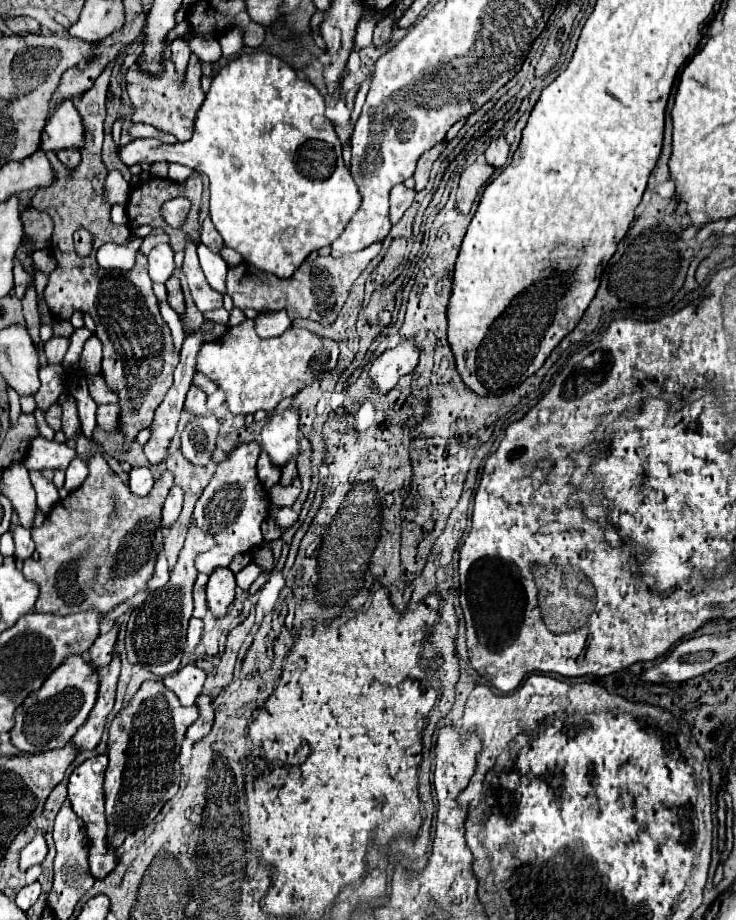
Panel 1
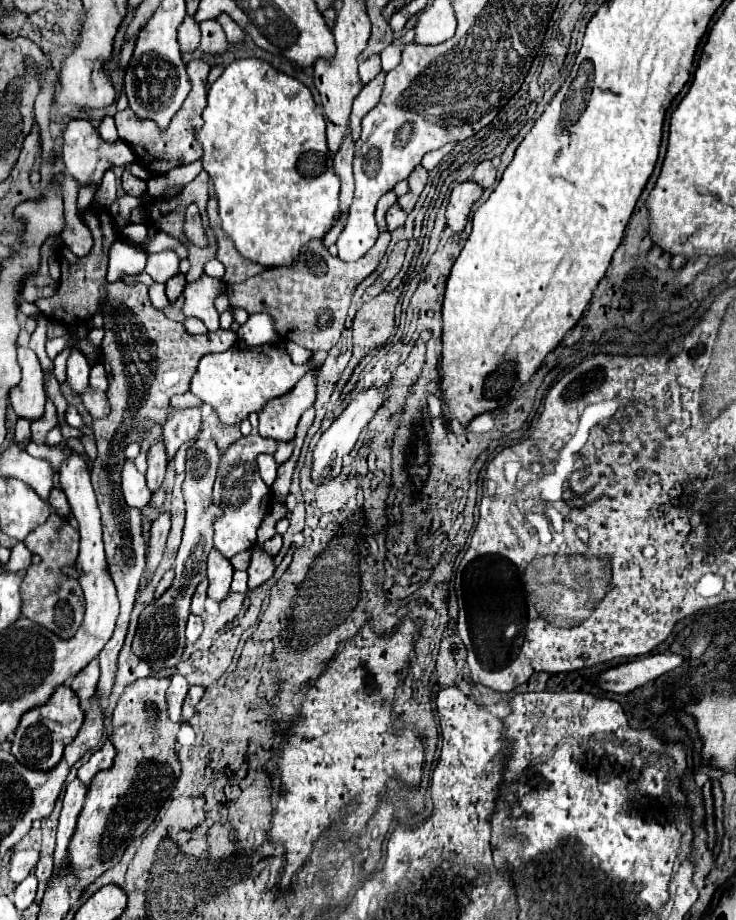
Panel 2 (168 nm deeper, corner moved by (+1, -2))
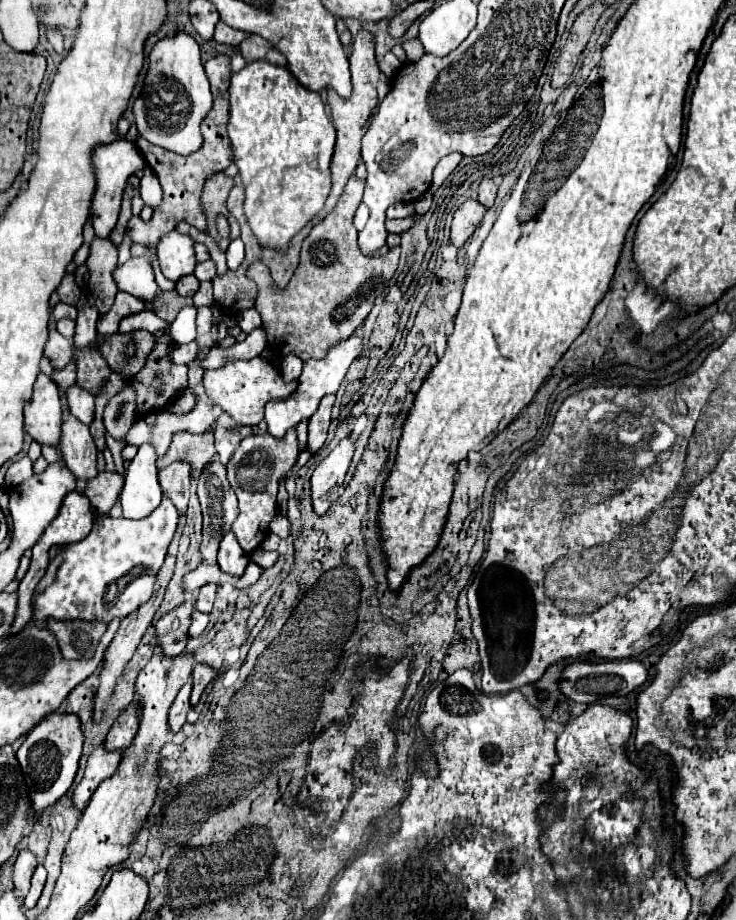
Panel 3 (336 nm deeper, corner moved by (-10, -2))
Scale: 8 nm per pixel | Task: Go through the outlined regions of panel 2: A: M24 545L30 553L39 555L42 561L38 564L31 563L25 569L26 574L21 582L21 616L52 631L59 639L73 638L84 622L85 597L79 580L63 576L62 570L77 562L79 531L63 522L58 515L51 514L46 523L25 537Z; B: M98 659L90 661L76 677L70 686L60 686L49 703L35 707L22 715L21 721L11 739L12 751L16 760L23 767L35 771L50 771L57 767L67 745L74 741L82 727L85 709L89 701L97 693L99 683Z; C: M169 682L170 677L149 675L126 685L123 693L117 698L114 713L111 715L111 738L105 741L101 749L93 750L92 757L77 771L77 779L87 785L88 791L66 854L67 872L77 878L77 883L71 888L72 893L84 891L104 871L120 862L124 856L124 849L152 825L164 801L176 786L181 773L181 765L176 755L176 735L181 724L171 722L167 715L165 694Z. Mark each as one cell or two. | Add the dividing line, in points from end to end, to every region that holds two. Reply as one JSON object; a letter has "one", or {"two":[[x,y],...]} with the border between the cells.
{"A":"one","B":{"two":[[69,686],[77,696],[79,706],[84,710]]},"C":{"two":[[111,739],[116,751],[113,763],[110,768],[100,770],[89,781],[89,786]]}}

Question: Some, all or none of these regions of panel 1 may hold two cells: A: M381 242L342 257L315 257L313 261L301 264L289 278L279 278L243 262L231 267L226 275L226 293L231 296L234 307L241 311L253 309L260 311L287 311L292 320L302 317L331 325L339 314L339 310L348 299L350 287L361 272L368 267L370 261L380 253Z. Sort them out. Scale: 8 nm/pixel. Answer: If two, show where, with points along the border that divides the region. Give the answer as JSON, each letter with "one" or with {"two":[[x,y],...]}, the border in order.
{"A":"one"}

